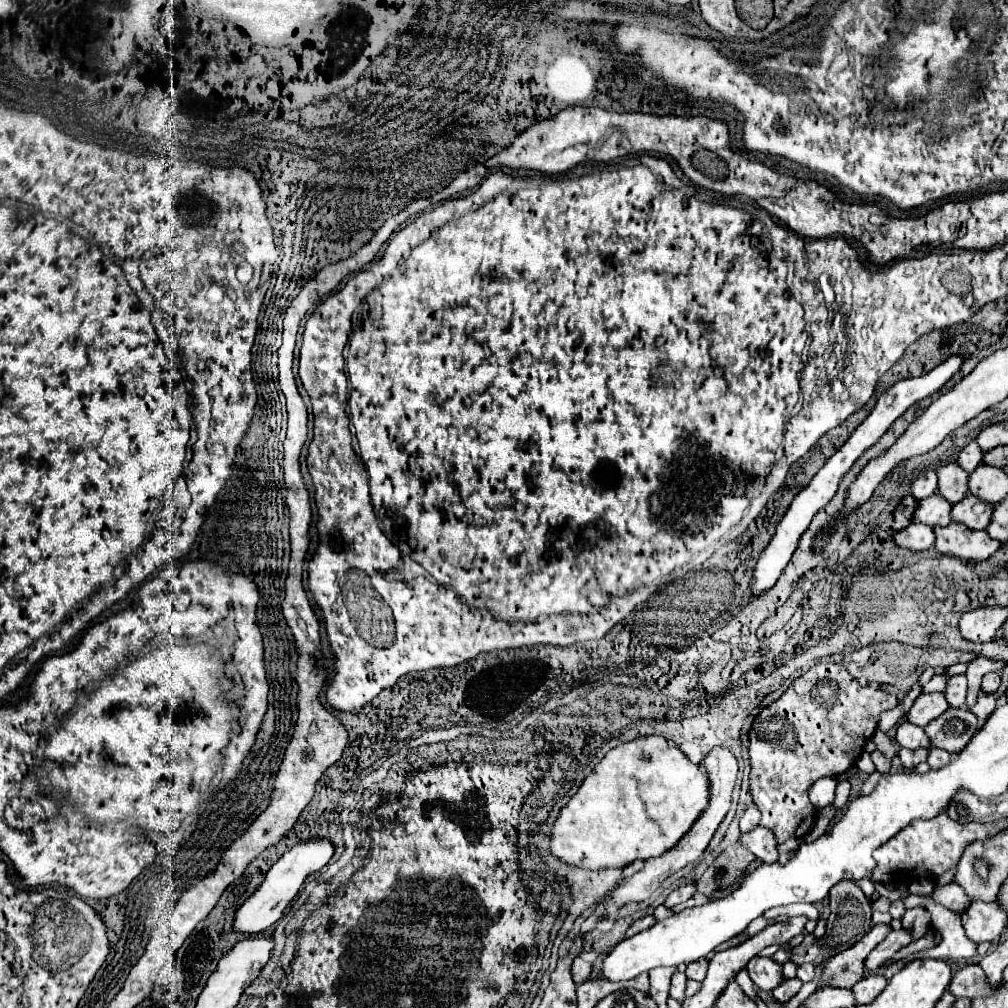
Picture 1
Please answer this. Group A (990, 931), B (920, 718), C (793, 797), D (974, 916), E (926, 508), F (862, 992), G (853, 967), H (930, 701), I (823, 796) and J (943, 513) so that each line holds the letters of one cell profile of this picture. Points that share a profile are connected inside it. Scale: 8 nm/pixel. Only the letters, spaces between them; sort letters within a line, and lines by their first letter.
A D
B H
C
E J
F
G
I

